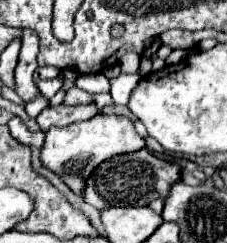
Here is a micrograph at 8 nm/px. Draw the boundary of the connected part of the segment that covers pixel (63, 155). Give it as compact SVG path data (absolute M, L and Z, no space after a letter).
M99 114L65 128L51 128L41 148L41 164L55 172L79 198L83 198L87 180L101 162L141 148L145 148L145 140L135 132L135 126L127 116Z

